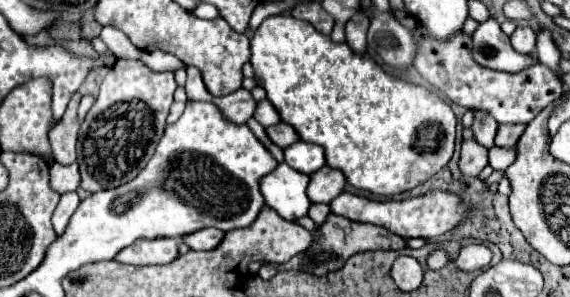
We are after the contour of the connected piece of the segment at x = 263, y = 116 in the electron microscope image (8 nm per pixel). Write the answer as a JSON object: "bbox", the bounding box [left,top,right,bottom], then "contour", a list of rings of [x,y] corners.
{"bbox":[254,99,280,127],"contour":[[[264,99],[264,101],[258,101],[256,111],[254,111],[254,119],[256,119],[258,123],[262,123],[264,127],[280,123],[280,115],[276,113],[276,109],[274,109],[266,99]]]}

